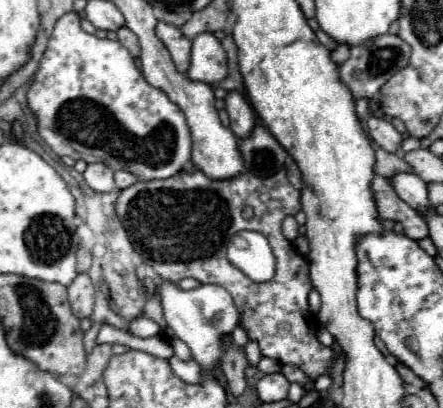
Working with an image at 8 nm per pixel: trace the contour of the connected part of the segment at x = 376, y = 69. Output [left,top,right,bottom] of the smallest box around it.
[339,34,411,100]

